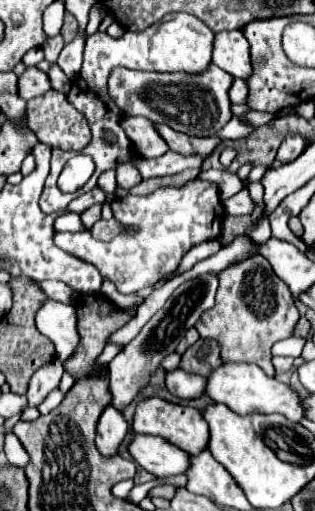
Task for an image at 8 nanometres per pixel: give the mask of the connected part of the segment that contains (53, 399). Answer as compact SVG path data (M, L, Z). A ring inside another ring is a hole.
M53 390L49 396L47 396L47 400L43 402L43 404L39 404L39 414L43 416L43 414L49 414L53 408L57 408L59 404L61 404L61 400L65 398L65 394L61 394L61 390Z

